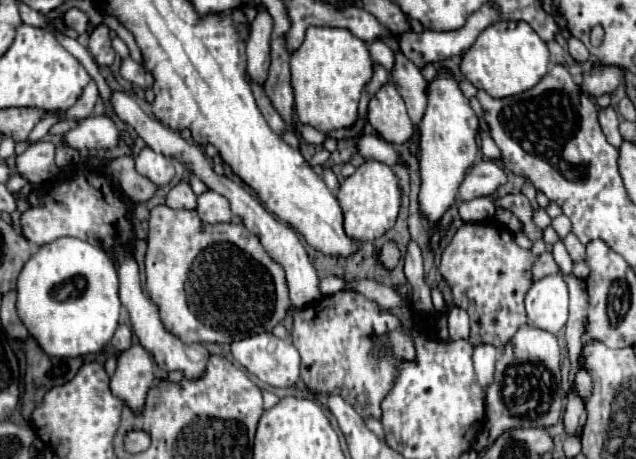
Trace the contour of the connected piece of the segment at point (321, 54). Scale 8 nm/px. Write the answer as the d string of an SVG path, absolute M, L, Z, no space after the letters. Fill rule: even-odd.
M310 26L300 48L292 52L290 66L296 94L296 116L302 124L326 134L356 122L360 92L372 76L372 58L366 42L348 30Z

